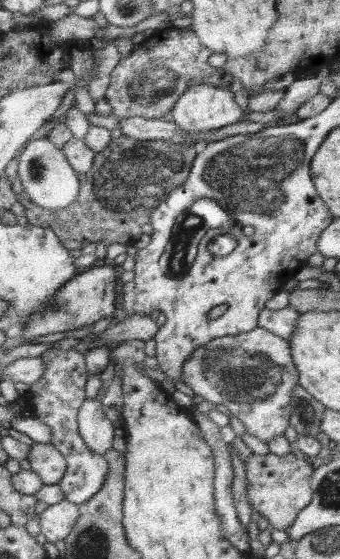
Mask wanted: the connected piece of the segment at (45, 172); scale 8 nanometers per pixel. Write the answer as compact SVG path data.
M36 136L22 151L18 161L18 176L24 190L41 207L60 210L72 205L80 197L80 176L62 148L55 147L45 136Z

